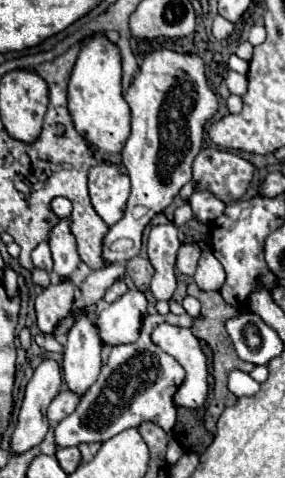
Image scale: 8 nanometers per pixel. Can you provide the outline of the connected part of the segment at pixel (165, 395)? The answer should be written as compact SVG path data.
M188 314L146 316L142 322L142 328L140 328L140 338L136 342L124 344L124 346L114 346L108 362L102 366L98 380L80 398L78 408L54 428L54 440L58 442L58 448L78 446L82 442L106 442L108 438L120 434L122 430L136 428L148 420L162 426L168 434L172 432L172 428L176 424L174 394L176 394L178 386L184 382L186 372L172 356L162 352L150 340L152 330L162 322L172 322L174 326L190 328L194 318L190 318Z

